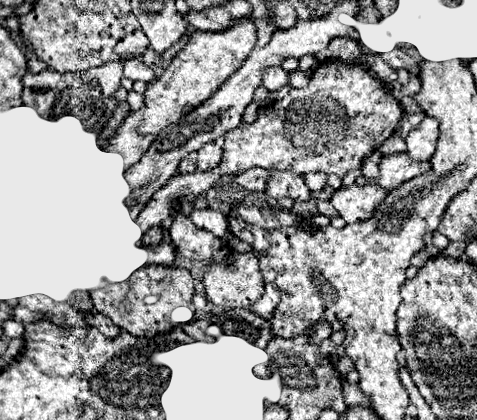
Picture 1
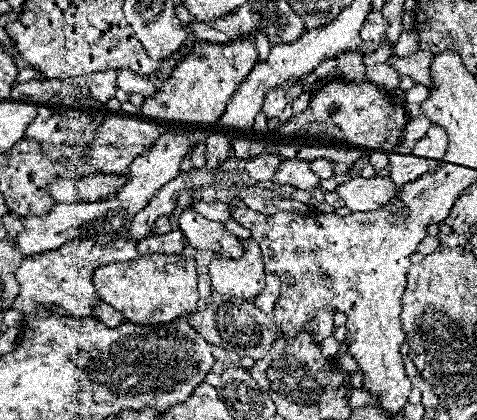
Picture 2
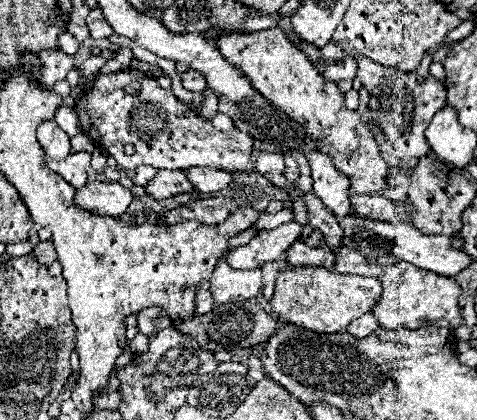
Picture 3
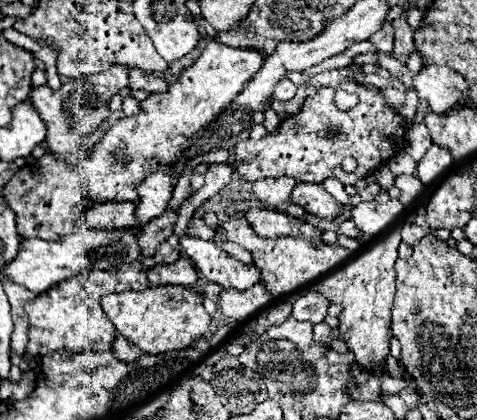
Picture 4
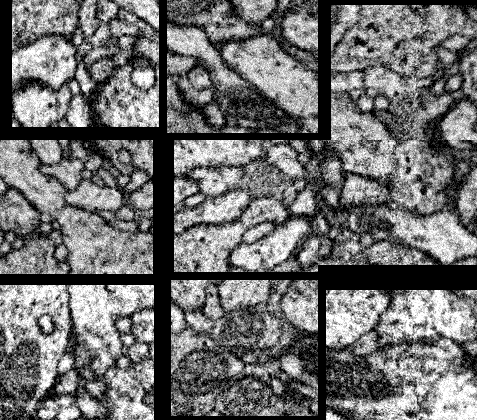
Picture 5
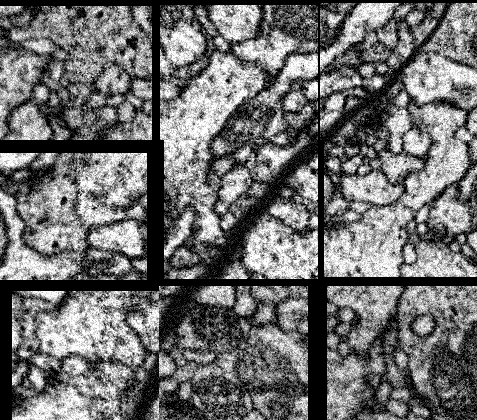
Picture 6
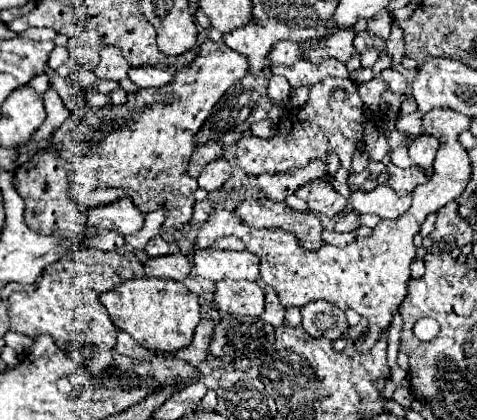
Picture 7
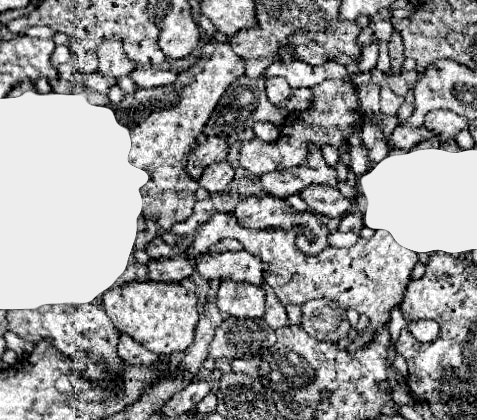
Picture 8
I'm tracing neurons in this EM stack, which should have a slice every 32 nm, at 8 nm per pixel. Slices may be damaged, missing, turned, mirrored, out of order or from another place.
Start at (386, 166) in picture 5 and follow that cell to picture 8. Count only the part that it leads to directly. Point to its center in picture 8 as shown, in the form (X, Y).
(140, 149)

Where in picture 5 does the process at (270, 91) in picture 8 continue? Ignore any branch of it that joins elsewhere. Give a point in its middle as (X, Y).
(199, 78)

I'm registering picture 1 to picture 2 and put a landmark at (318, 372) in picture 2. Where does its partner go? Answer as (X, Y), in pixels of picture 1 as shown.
(318, 365)

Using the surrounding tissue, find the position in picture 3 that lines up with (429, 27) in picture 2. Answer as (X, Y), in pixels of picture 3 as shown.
(45, 25)

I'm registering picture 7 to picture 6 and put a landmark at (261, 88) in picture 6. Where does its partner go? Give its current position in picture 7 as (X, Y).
(246, 73)

